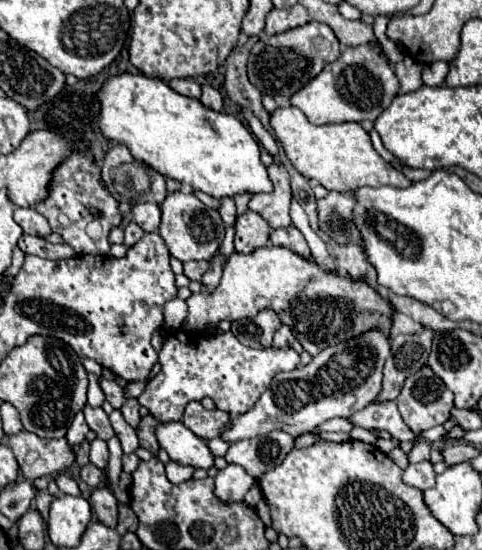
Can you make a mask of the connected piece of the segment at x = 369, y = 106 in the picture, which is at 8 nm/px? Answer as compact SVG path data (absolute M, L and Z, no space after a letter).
M378 40L360 46L346 46L338 60L326 64L326 68L310 84L306 84L306 88L292 96L292 104L300 108L312 124L376 120L380 112L390 106L390 100L400 88L394 68L388 64L382 52L384 50Z

